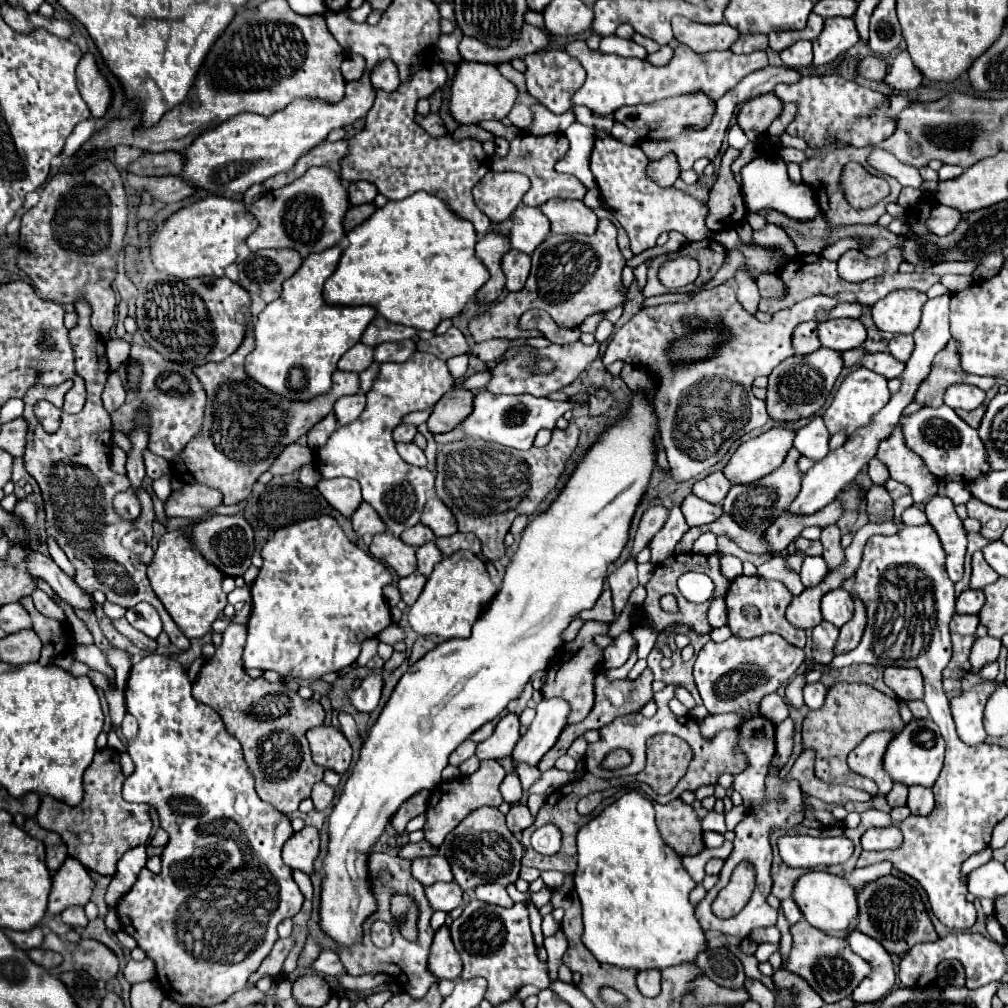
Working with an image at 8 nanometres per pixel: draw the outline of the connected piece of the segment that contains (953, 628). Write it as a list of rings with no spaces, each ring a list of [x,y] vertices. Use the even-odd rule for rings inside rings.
[[[954,614],[952,622],[950,622],[950,632],[966,636],[966,634],[974,634],[976,626],[978,626],[978,616],[960,616],[960,614]]]

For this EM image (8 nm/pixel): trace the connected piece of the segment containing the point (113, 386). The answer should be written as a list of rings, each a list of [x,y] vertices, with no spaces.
[[[110,372],[108,376],[108,382],[106,382],[106,388],[102,392],[102,400],[104,400],[104,408],[112,414],[120,404],[124,404],[126,400],[126,390],[118,378],[116,372]]]

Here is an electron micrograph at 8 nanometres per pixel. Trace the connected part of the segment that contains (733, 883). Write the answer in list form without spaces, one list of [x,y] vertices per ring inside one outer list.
[[[748,862],[738,864],[728,886],[718,893],[712,903],[713,913],[724,919],[737,915],[749,902],[754,888],[754,868]]]

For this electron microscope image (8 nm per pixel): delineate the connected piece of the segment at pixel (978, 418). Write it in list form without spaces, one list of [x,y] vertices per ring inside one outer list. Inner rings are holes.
[[[982,404],[982,406],[978,406],[978,408],[976,408],[976,410],[972,410],[972,412],[966,412],[966,410],[956,410],[956,414],[958,414],[958,416],[966,422],[966,424],[970,424],[972,428],[978,428],[978,426],[980,426],[984,412],[986,412],[986,406],[984,406],[984,404]]]

